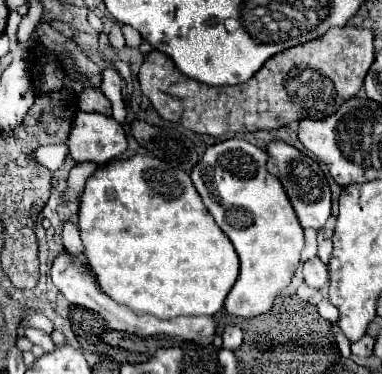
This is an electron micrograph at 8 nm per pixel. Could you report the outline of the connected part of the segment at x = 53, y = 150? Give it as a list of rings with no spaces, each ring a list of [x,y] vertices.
[[[67,145],[41,146],[35,151],[35,157],[49,171],[57,171],[67,157]]]

